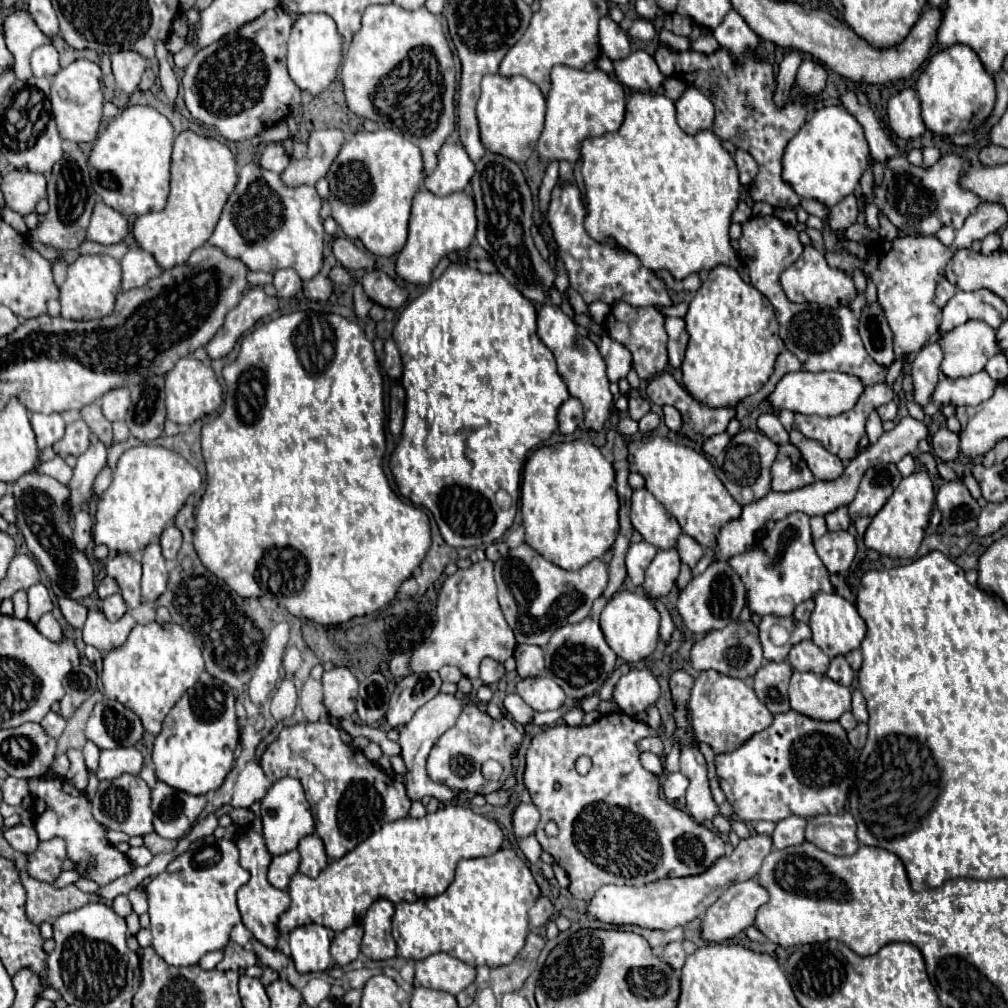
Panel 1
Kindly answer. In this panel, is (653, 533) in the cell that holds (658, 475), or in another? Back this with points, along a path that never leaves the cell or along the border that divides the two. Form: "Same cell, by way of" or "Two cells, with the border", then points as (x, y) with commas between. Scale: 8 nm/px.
Two cells, with the border (645, 486), (674, 515), (683, 532)

